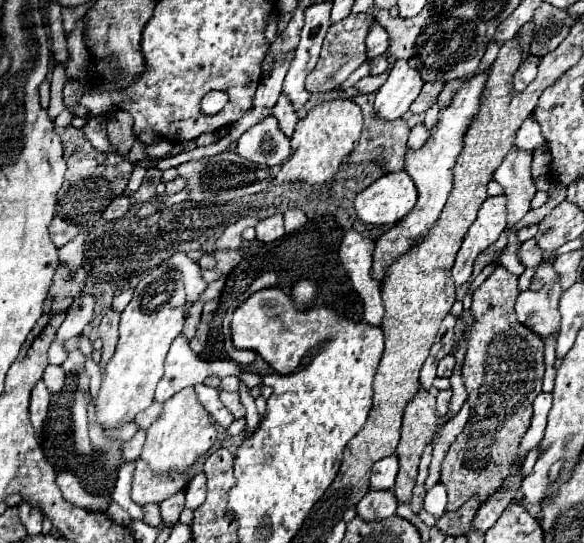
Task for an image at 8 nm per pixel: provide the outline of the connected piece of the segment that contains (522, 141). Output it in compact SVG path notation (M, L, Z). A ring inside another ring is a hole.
M527 116L525 122L521 124L521 128L517 130L517 142L515 142L519 148L523 150L535 150L543 144L543 136L541 136L541 130L539 130L539 124L535 122L535 116Z

